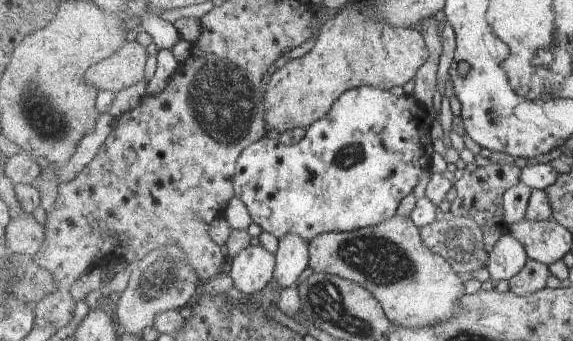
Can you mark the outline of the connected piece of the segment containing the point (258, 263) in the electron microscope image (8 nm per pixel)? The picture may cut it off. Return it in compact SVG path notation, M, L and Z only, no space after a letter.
M259 243L249 245L232 260L230 270L234 290L240 295L253 295L269 286L276 271L276 254Z

